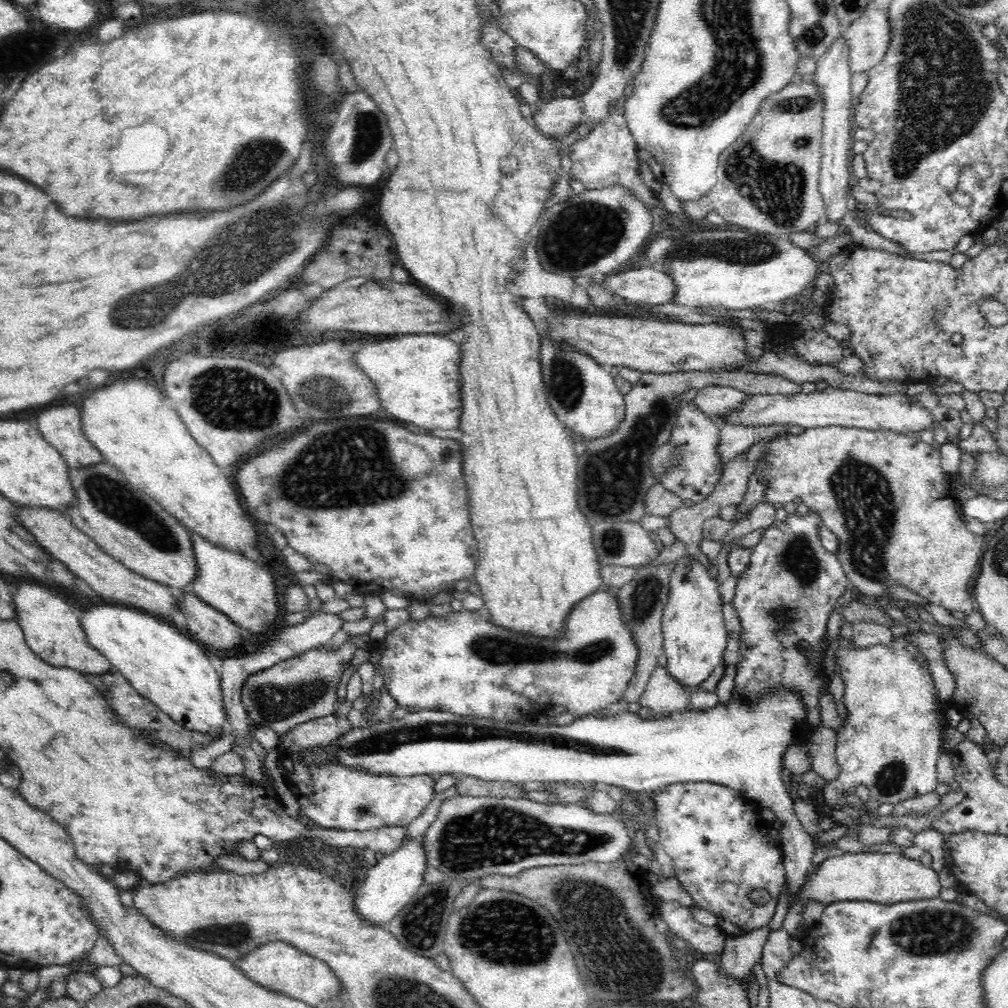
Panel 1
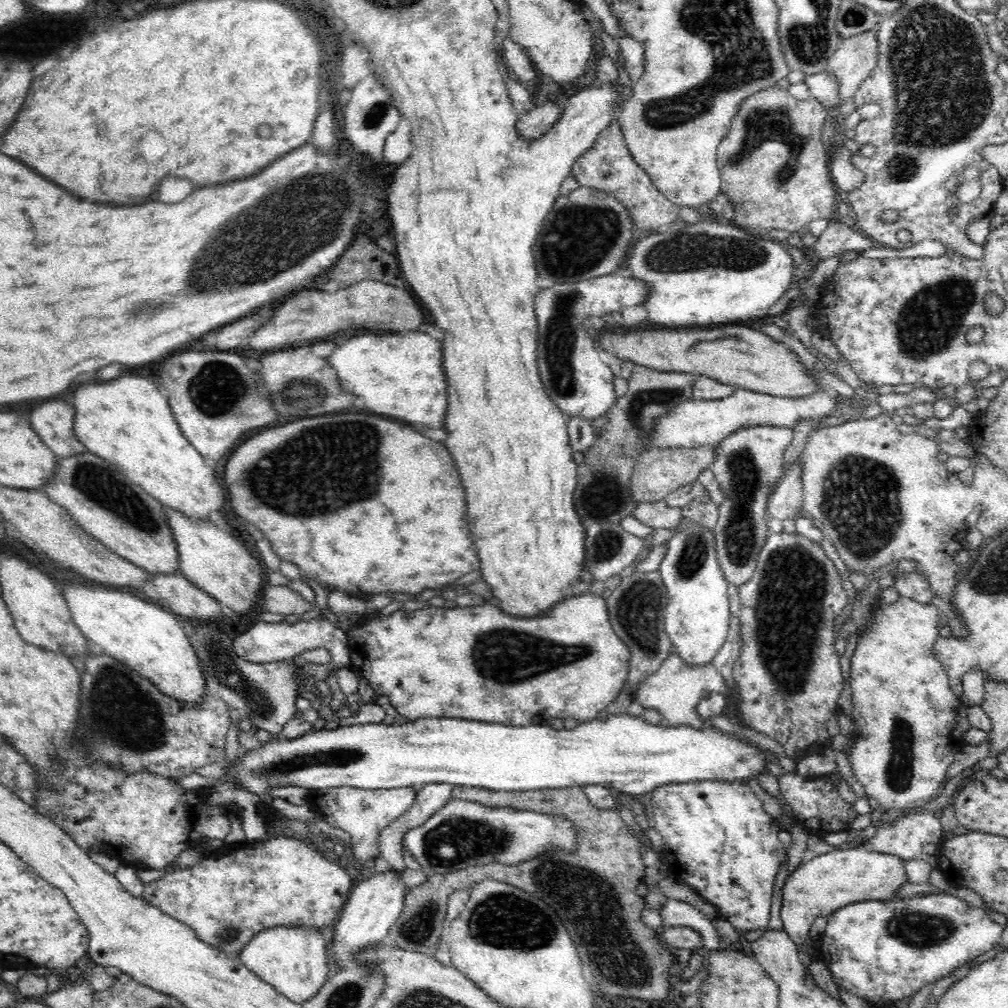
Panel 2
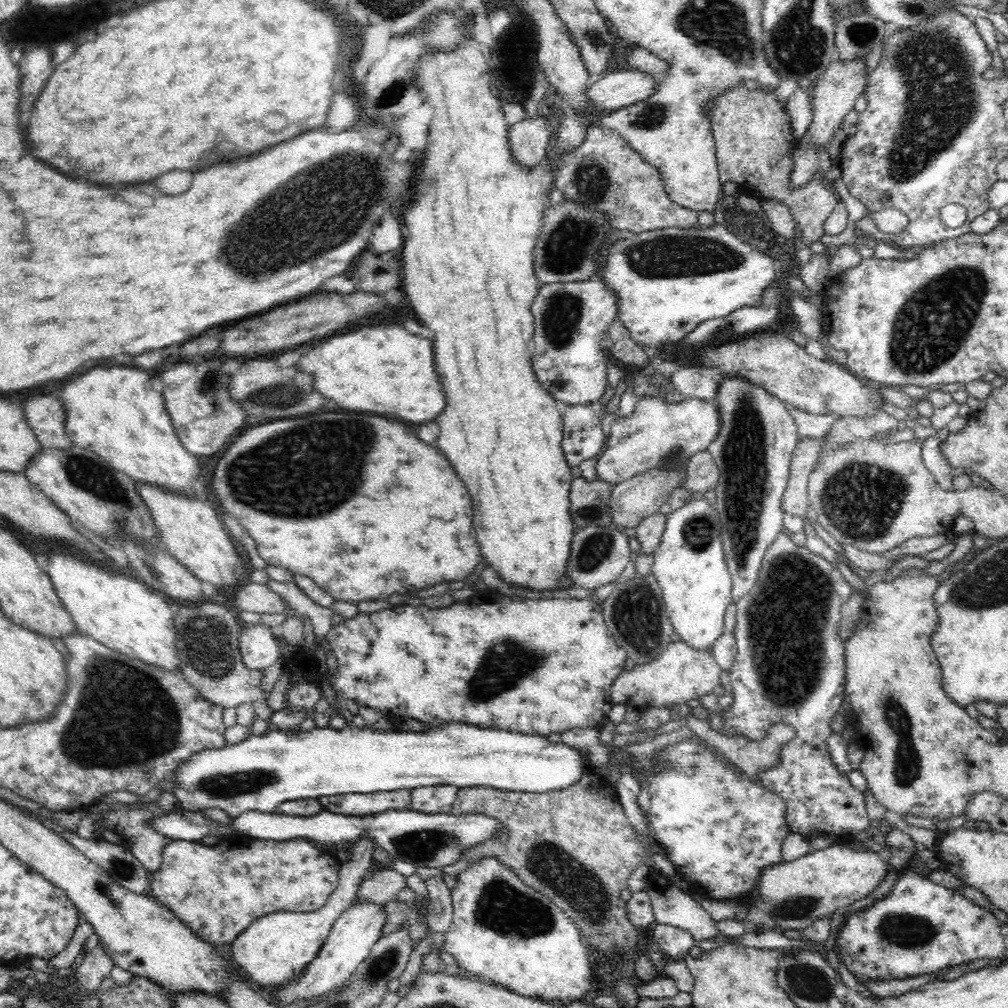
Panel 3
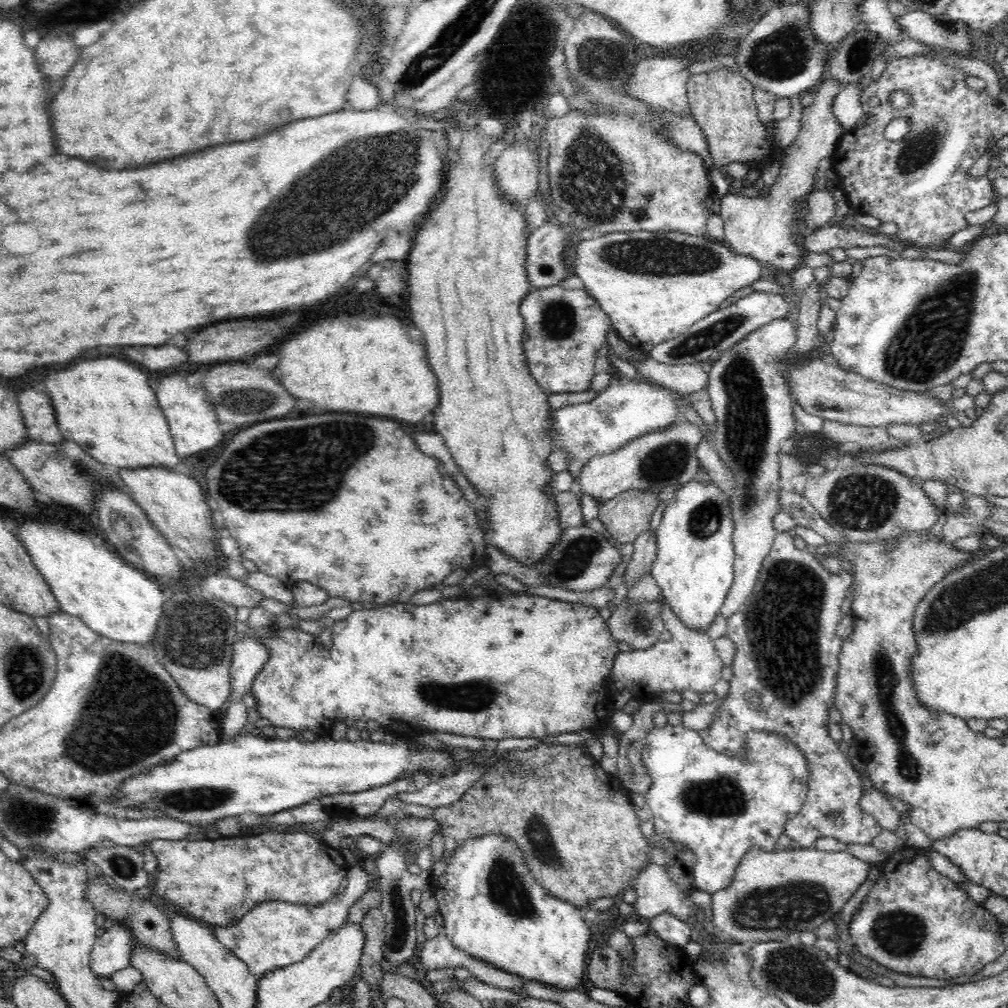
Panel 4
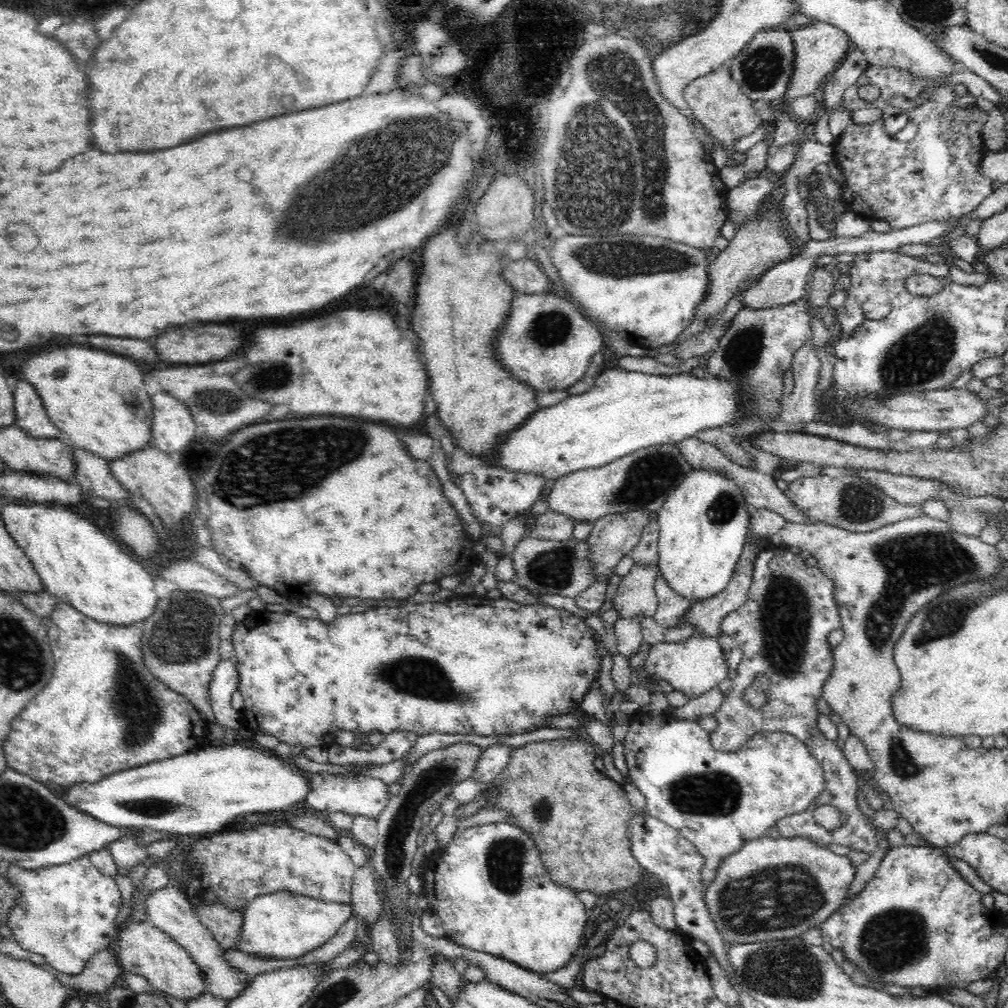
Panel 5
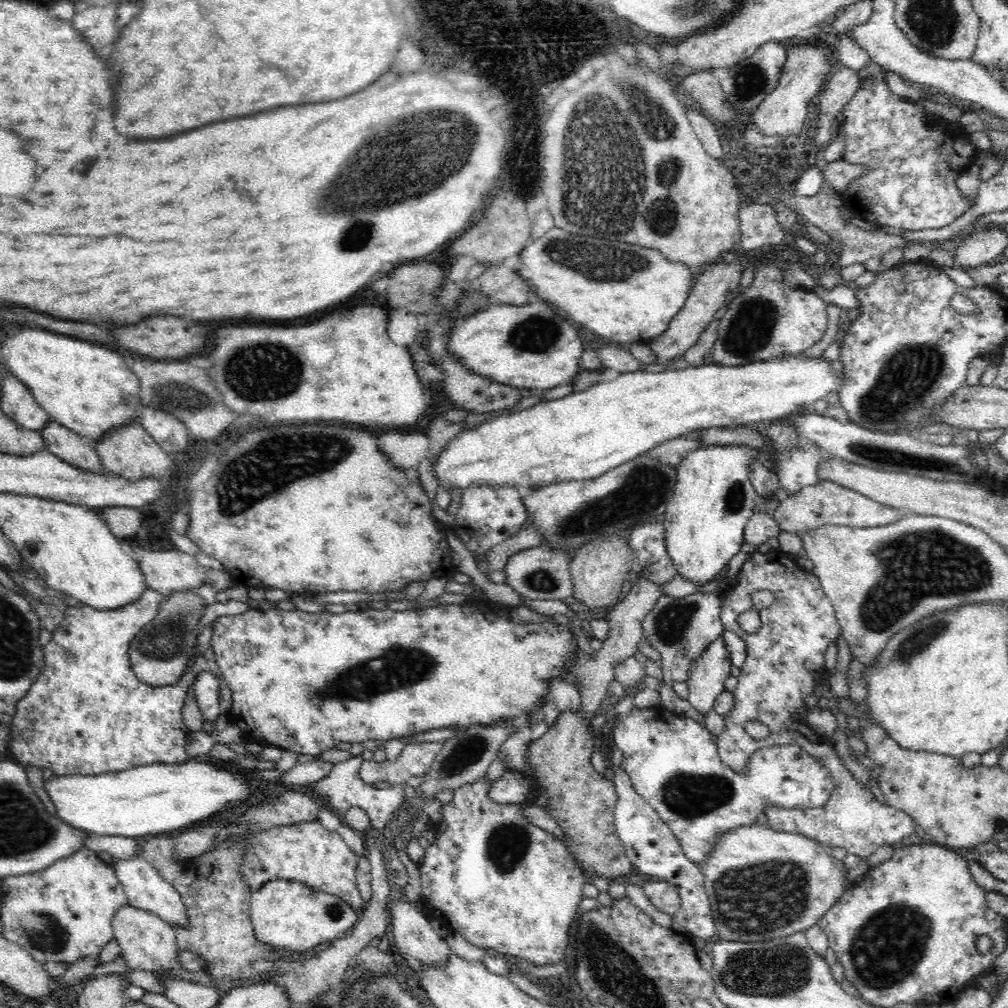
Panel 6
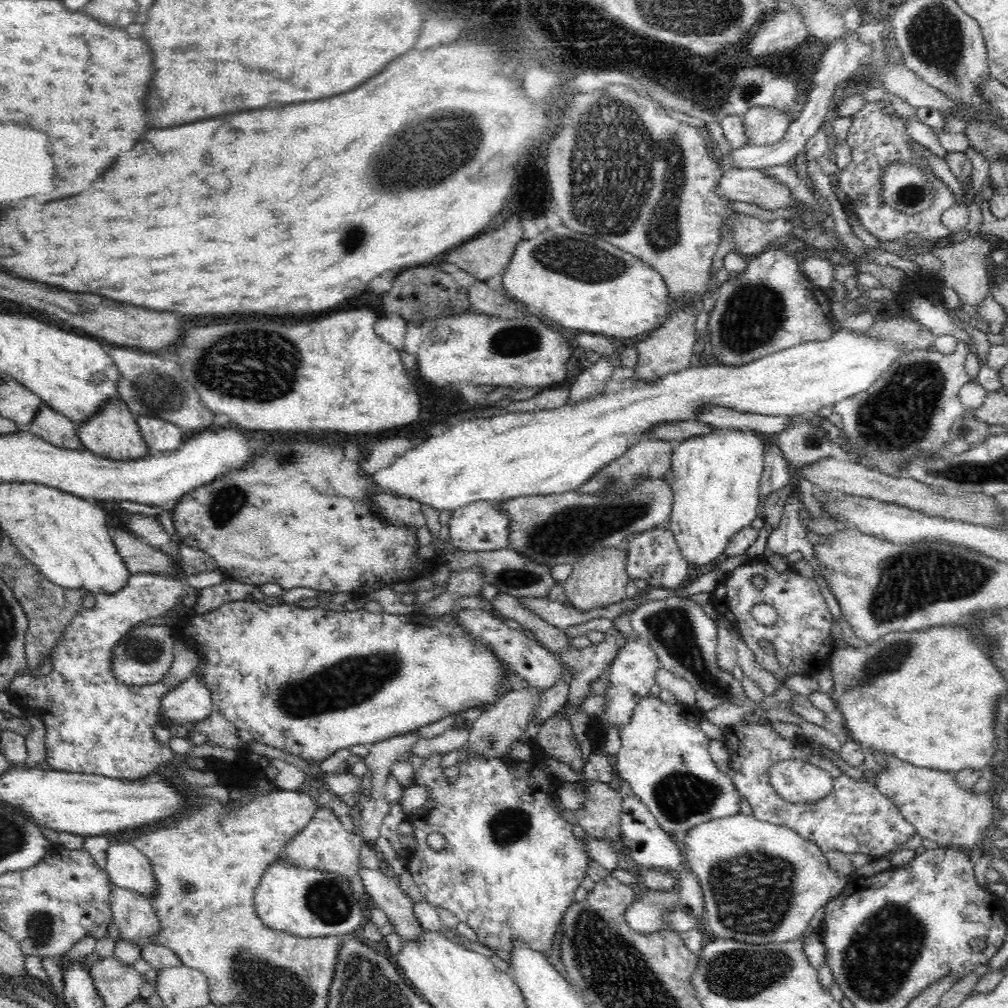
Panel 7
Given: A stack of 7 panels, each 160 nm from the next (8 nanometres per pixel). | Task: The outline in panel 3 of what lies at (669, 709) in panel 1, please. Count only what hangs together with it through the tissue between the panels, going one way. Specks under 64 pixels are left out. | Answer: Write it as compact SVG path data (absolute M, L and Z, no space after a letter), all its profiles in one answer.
M684 639L672 641L657 659L634 665L632 670L622 671L611 686L612 702L614 705L624 704L641 709L670 708L670 705L684 704L690 699L699 699L712 693L714 688L721 684L722 671L722 667L718 665L710 650L701 651L692 648L684 642Z

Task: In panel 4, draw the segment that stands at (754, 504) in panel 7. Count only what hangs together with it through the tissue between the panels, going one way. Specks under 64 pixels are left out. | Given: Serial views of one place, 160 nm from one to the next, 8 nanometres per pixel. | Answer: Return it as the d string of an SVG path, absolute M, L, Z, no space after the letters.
M693 479L684 483L667 501L660 526L655 531L657 554L651 575L660 587L663 600L672 607L672 611L680 617L680 621L694 631L709 630L735 577L733 565L735 560L733 533L735 530L734 521L732 521L732 507L730 507L727 493L720 491L720 488L710 481Z

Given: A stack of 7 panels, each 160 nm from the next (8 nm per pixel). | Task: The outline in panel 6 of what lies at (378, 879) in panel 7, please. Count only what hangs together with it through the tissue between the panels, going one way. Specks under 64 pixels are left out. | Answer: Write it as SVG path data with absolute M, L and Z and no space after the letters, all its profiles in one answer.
M408 901L394 902L389 909L394 946L401 953L420 960L425 966L443 967L452 954L450 946L430 925L429 920Z

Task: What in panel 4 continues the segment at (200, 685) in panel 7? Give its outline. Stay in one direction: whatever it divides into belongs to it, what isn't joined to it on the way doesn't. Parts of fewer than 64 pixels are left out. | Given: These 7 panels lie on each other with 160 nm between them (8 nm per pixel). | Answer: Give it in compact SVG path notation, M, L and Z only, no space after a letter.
M245 637L233 644L233 657L229 666L230 681L232 681L232 690L228 700L218 709L221 715L227 712L230 704L234 704L240 696L246 694L251 688L256 676L260 674L264 664L270 658L269 648L256 640L255 637Z

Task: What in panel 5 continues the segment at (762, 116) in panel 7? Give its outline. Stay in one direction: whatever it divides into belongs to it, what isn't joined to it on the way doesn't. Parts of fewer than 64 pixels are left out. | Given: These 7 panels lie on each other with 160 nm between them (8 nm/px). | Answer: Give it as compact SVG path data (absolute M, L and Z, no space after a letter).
M814 22L812 25L792 28L792 42L796 52L796 70L792 73L787 91L784 93L780 105L780 110L784 109L782 105L790 106L796 98L814 94L814 90L820 86L820 82L826 78L828 72L836 70L836 64L841 63L840 58L848 54L851 49L851 42L847 32L836 28L833 24L827 22Z

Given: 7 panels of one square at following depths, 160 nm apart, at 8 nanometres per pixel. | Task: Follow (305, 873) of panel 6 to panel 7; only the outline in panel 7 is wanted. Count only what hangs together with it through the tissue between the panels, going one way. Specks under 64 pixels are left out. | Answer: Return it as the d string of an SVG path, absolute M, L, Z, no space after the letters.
M319 807L316 814L312 817L312 820L308 823L308 826L302 828L302 830L280 850L278 858L286 859L289 866L292 867L318 869L340 876L349 882L350 890L353 891L355 898L359 903L364 905L365 900L369 896L366 893L366 888L359 874L361 868L359 852L363 838L358 831L348 832L348 830L344 830L338 818L339 816L336 815L332 809Z

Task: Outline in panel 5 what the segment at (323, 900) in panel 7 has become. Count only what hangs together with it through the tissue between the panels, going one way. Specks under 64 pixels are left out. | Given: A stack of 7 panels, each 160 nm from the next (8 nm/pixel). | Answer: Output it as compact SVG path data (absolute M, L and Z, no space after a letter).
M286 891L260 896L243 912L244 925L237 949L264 959L299 959L328 943L354 914L351 905L323 902Z

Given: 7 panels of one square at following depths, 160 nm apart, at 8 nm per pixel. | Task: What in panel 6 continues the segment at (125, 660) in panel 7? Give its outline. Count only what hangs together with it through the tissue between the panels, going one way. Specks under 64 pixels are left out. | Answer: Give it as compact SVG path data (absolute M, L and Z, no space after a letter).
M180 591L163 598L156 618L137 632L129 646L131 667L140 681L153 687L180 682L189 662L197 657L194 646L196 637L201 633L198 623L204 614L204 606L205 600L196 593Z

